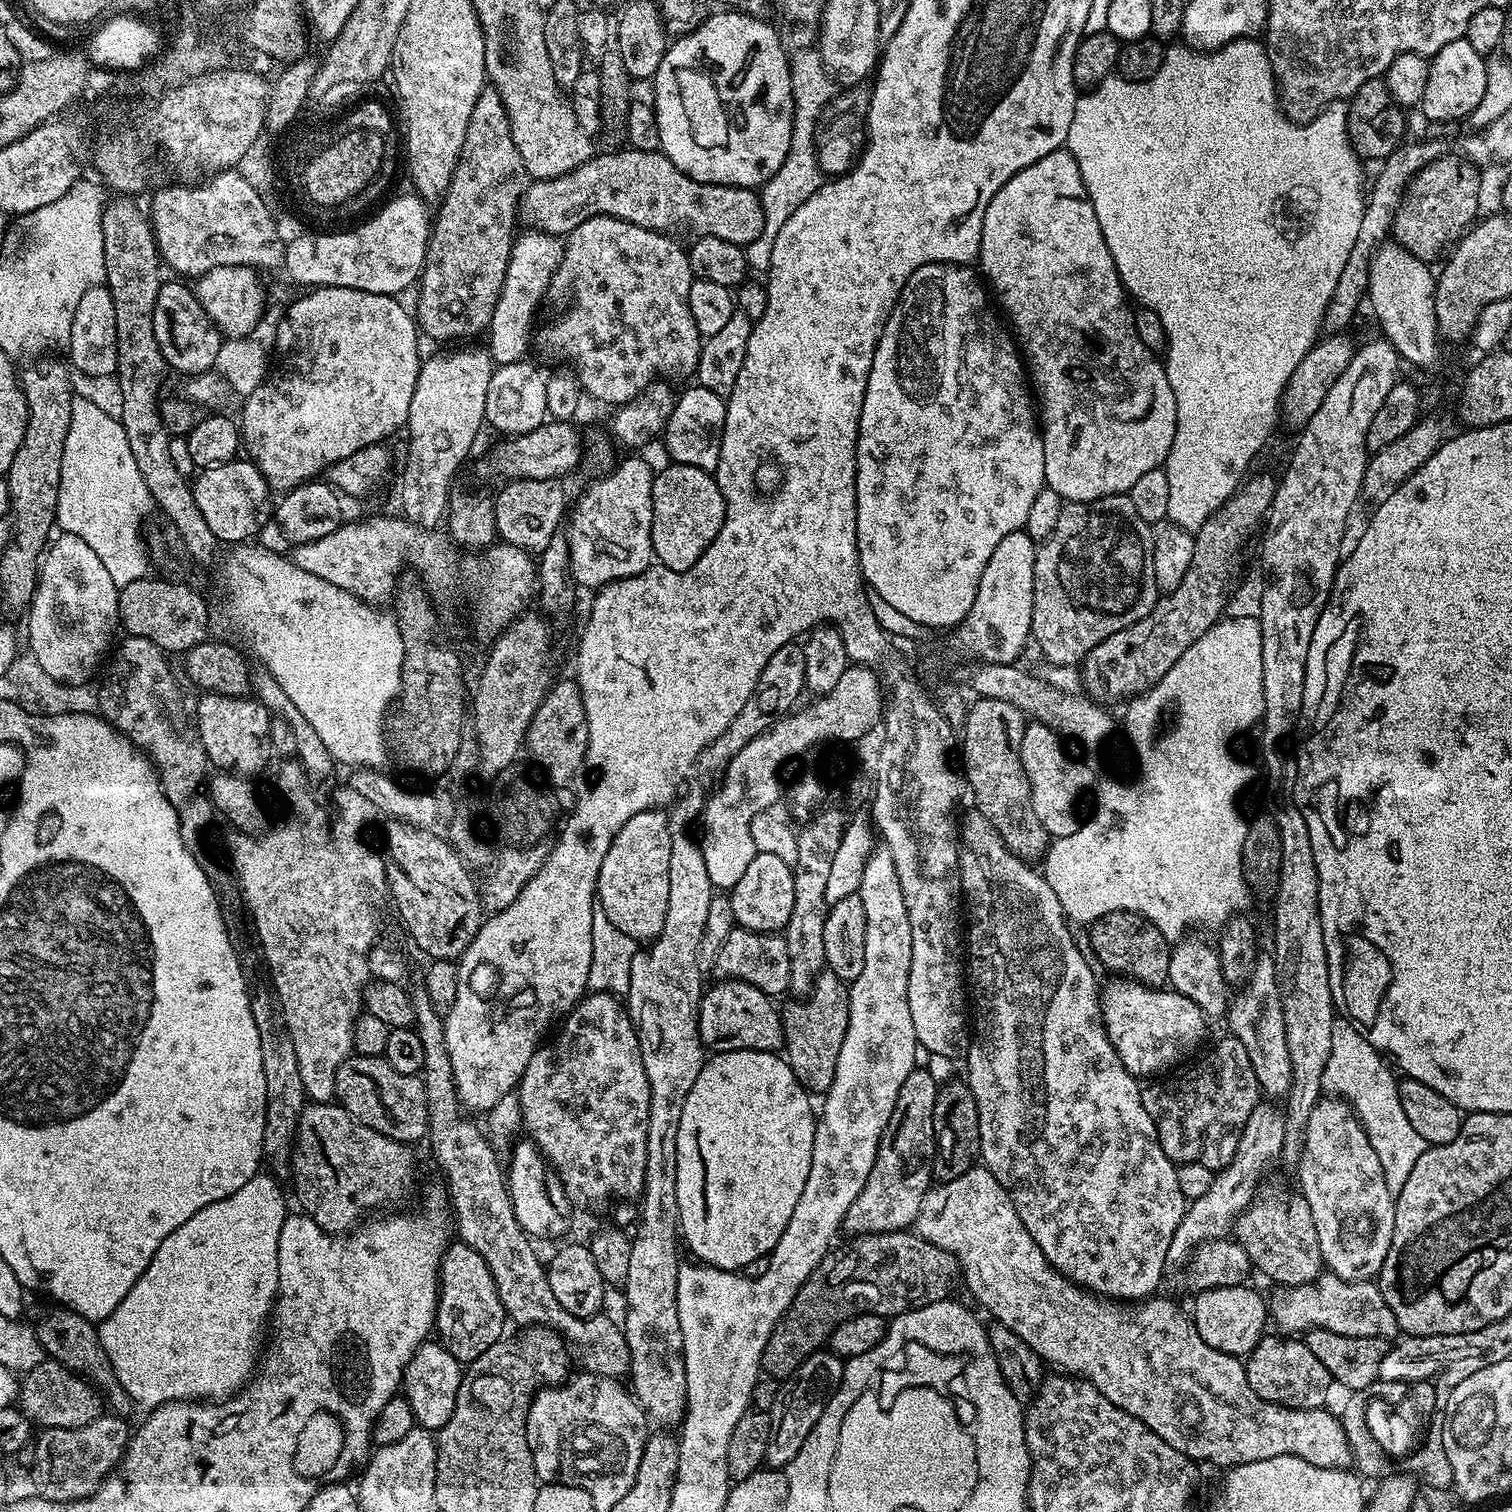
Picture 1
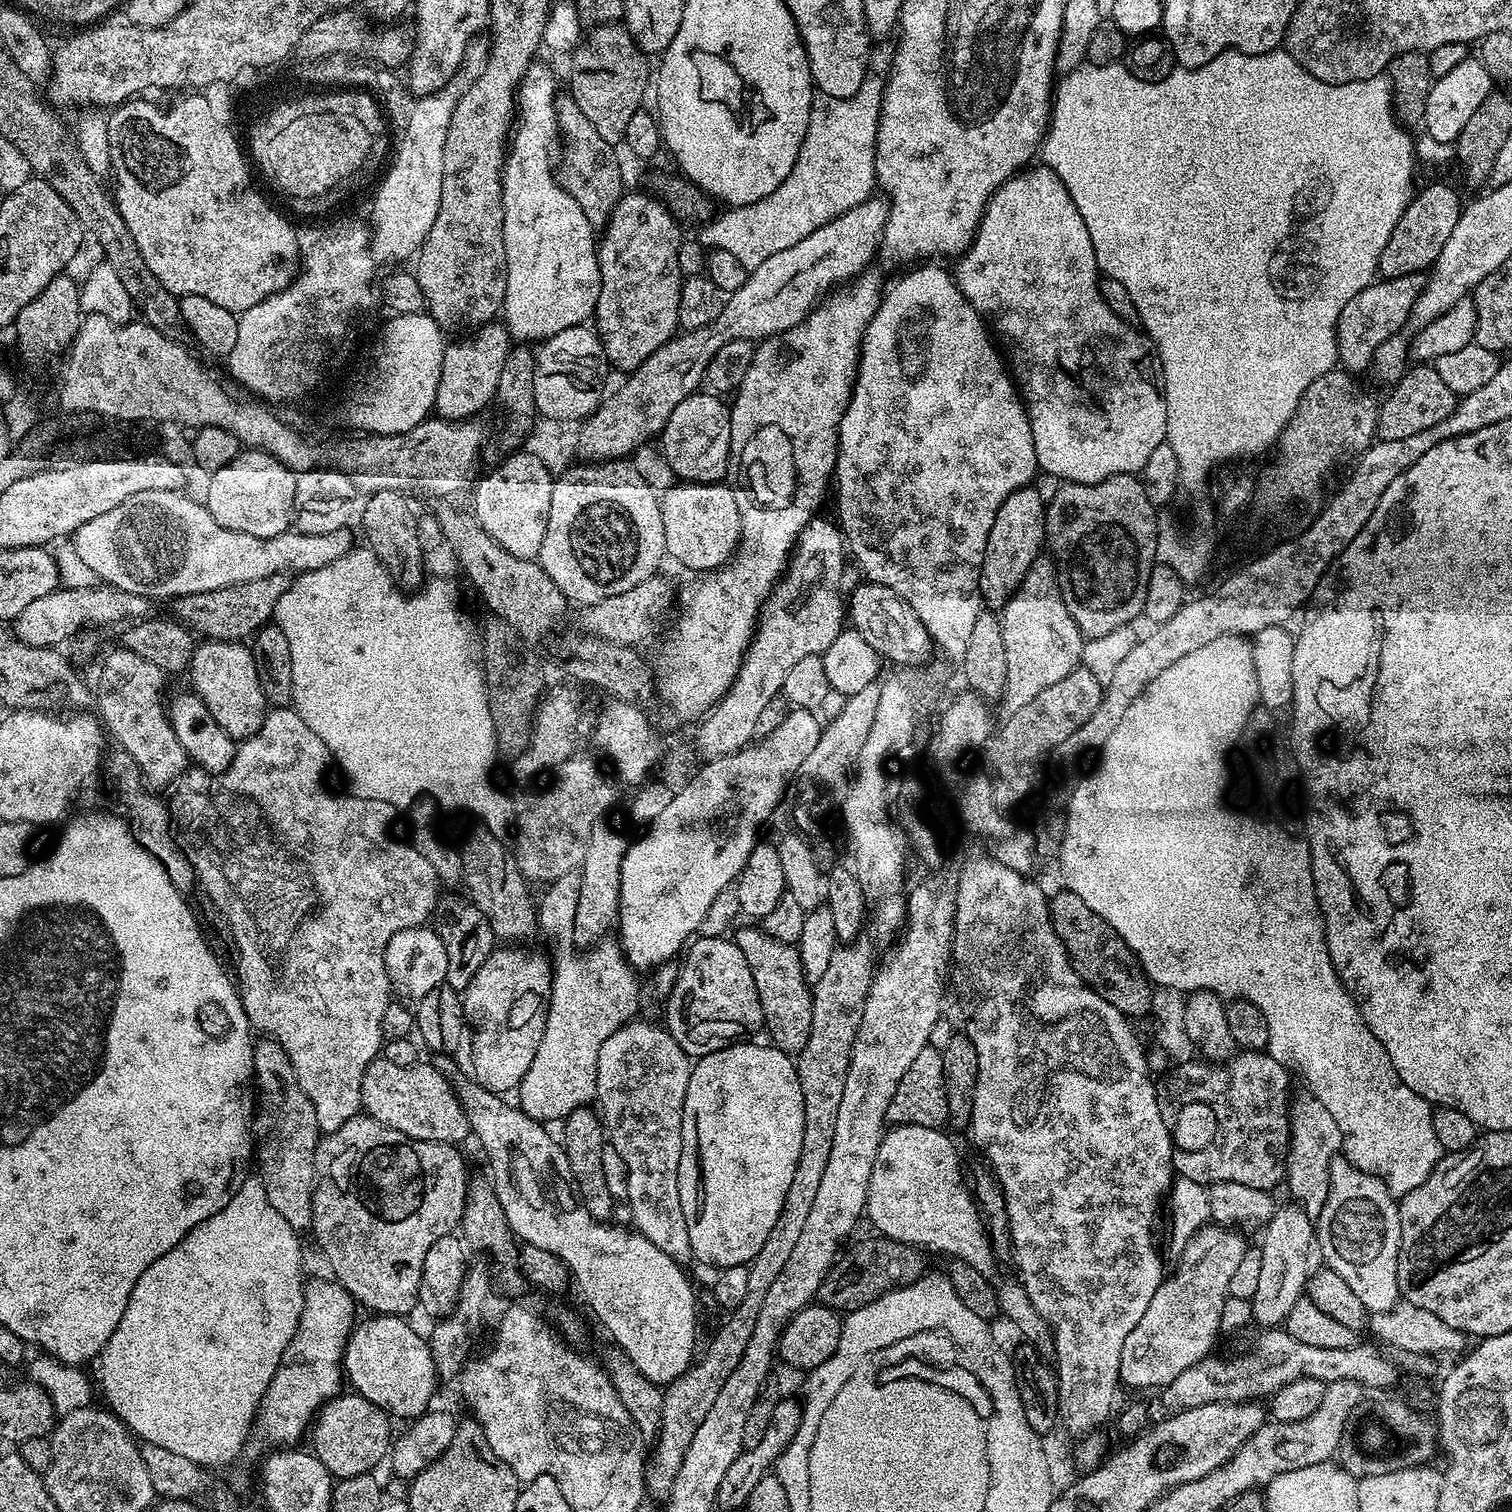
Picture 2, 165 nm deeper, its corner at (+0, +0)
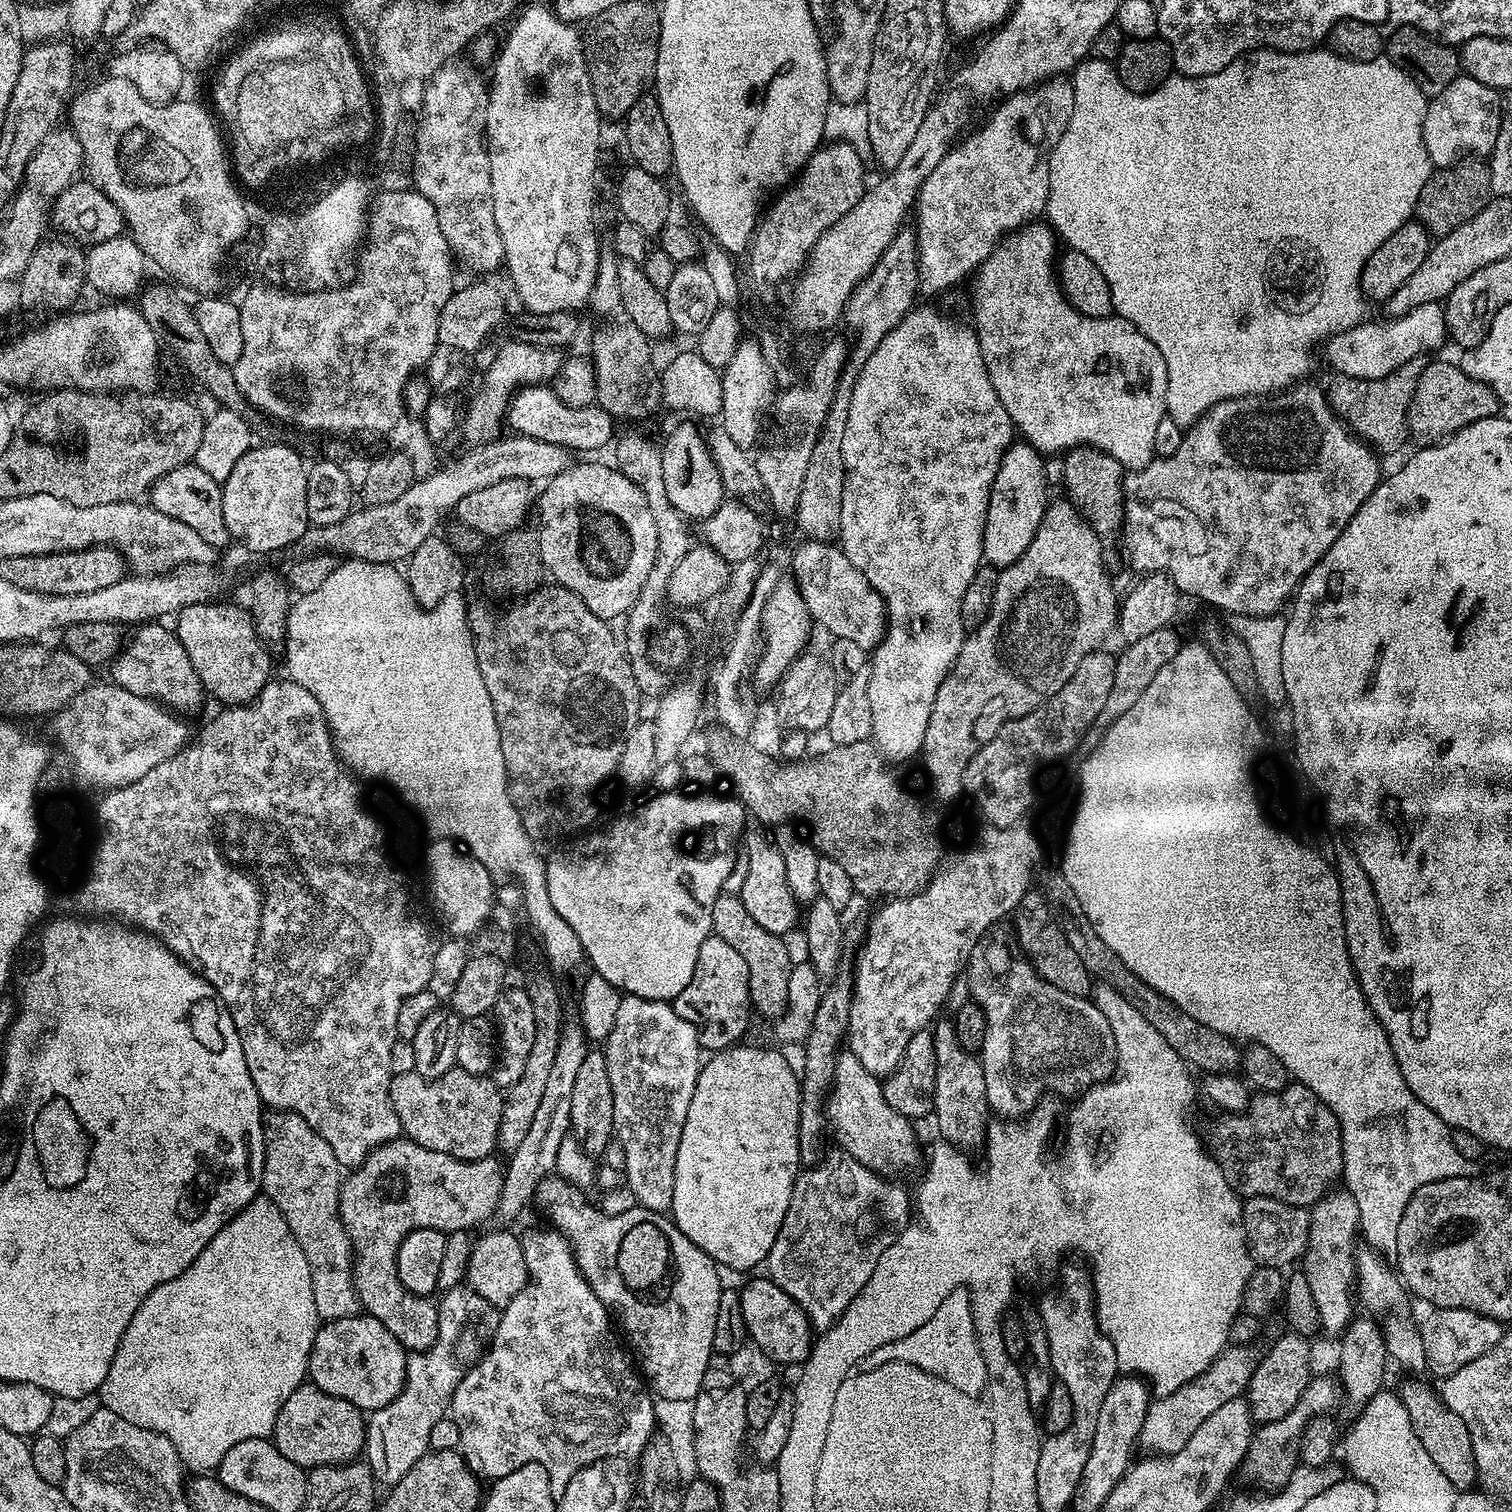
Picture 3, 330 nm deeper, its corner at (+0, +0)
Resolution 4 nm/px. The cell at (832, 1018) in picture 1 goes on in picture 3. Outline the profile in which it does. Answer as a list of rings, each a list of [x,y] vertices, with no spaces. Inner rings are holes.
[[[720,895],[714,902],[712,915],[712,930],[715,936],[722,938],[729,946],[734,946],[742,958],[746,958],[748,971],[748,985],[753,1009],[764,1016],[779,1018],[788,1005],[788,991],[790,990],[790,974],[794,957],[788,953],[784,936],[776,936],[770,930],[758,926],[758,921],[746,911],[746,906],[739,896]]]

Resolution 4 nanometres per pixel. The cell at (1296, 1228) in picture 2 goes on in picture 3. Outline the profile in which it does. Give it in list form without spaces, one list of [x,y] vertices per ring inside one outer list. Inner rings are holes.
[[[1229,1346],[1202,1375],[1191,1383],[1182,1386],[1174,1394],[1153,1399],[1148,1405],[1148,1413],[1142,1422],[1139,1447],[1141,1449],[1144,1447],[1147,1451],[1145,1453],[1153,1456],[1173,1456],[1178,1450],[1182,1450],[1182,1446],[1186,1446],[1186,1442],[1194,1438],[1194,1430],[1198,1430],[1198,1426],[1202,1426],[1202,1422],[1206,1422],[1206,1418],[1210,1418],[1210,1414],[1214,1414],[1218,1406],[1226,1406],[1226,1402],[1239,1400],[1247,1393],[1248,1383],[1252,1381],[1252,1375],[1258,1363],[1257,1353],[1254,1354],[1252,1351],[1253,1349],[1248,1346]]]

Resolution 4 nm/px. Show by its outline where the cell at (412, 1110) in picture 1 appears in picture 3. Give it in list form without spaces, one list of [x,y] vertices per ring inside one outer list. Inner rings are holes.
[[[458,1066],[437,1080],[423,1080],[415,1071],[393,1076],[390,1082],[390,1102],[394,1106],[394,1114],[398,1114],[403,1135],[418,1146],[426,1146],[426,1150],[438,1150],[459,1160],[486,1160],[497,1151],[504,1100],[505,1093],[495,1079],[475,1076]]]

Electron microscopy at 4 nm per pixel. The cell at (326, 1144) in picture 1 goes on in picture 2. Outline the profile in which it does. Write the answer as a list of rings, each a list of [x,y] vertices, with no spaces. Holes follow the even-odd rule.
[[[358,1114],[342,1122],[338,1130],[321,1135],[314,1154],[316,1189],[310,1232],[316,1235],[316,1244],[332,1267],[335,1283],[341,1284],[357,1305],[365,1304],[376,1314],[398,1317],[417,1307],[426,1254],[438,1238],[459,1229],[464,1213],[470,1171],[460,1150],[455,1144],[415,1140],[382,1126],[367,1114]]]

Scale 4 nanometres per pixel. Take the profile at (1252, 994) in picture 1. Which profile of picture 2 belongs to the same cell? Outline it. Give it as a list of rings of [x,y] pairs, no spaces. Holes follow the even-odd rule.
[[[1304,1094],[1301,1100],[1293,1099],[1290,1104],[1288,1118],[1288,1154],[1284,1158],[1286,1185],[1293,1201],[1299,1204],[1307,1216],[1319,1216],[1328,1193],[1328,1167],[1341,1155],[1344,1147],[1342,1130],[1338,1130],[1338,1122],[1310,1094]]]

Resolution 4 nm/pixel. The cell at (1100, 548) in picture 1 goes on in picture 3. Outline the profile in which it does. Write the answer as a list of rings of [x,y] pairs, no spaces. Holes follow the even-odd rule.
[[[1089,444],[1069,448],[1064,456],[1066,474],[1063,487],[1068,488],[1067,499],[1081,509],[1092,529],[1098,534],[1121,531],[1124,522],[1124,477],[1126,470],[1110,454]]]

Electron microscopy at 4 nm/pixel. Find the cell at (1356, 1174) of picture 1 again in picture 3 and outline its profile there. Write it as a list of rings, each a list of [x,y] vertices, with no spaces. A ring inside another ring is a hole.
[[[1364,1246],[1356,1254],[1356,1283],[1354,1285],[1355,1295],[1369,1308],[1377,1317],[1382,1319],[1382,1331],[1386,1350],[1393,1361],[1396,1360],[1408,1371],[1408,1374],[1422,1374],[1428,1372],[1426,1352],[1422,1350],[1422,1338],[1417,1321],[1412,1321],[1412,1308],[1408,1305],[1409,1293],[1406,1291],[1399,1275],[1390,1267],[1389,1261],[1380,1253],[1372,1251]],[[1392,1271],[1392,1272],[1391,1272]],[[1380,1315],[1380,1316],[1379,1316]]]

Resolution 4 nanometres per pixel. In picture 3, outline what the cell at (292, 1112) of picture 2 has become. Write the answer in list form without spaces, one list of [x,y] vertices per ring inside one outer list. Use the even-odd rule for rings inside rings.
[[[269,1111],[264,1117],[262,1192],[282,1210],[290,1234],[294,1234],[298,1246],[302,1246],[302,1254],[306,1254],[306,1262],[310,1262],[314,1306],[324,1322],[361,1311],[360,1295],[352,1277],[352,1243],[340,1217],[341,1187],[342,1166],[334,1158],[330,1142],[315,1132],[306,1118],[293,1112]]]

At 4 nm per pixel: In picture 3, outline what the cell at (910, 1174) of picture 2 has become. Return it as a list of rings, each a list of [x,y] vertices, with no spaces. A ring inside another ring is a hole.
[[[841,1051],[836,1059],[833,1082],[826,1097],[827,1131],[836,1139],[835,1147],[850,1154],[862,1166],[885,1178],[896,1178],[899,1172],[921,1163],[920,1144],[916,1141],[913,1121],[894,1110],[884,1097],[884,1085],[860,1062],[853,1052]]]

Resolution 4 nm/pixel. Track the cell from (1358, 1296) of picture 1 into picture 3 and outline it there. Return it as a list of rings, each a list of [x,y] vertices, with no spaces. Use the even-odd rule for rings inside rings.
[[[1437,1308],[1429,1311],[1429,1316],[1419,1321],[1418,1327],[1422,1338],[1422,1350],[1426,1352],[1428,1372],[1443,1378],[1462,1370],[1474,1358],[1486,1350],[1498,1346],[1504,1337],[1505,1325],[1501,1321],[1478,1314],[1474,1310],[1461,1308]]]

